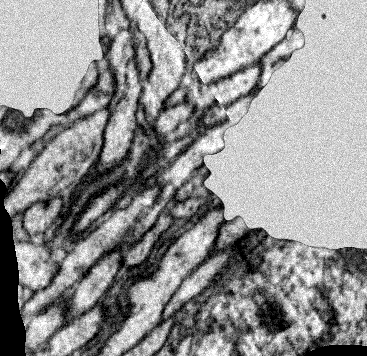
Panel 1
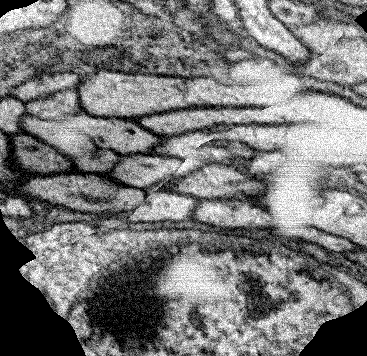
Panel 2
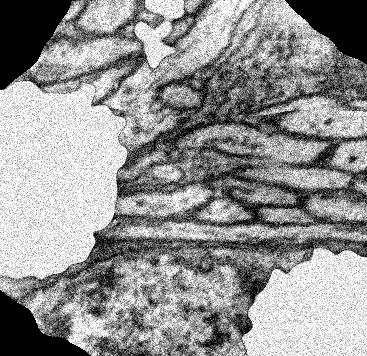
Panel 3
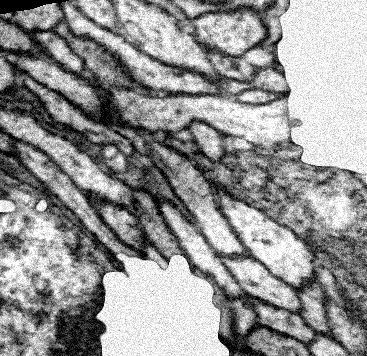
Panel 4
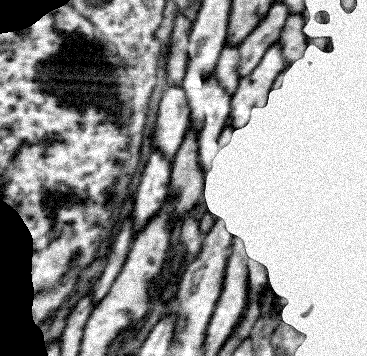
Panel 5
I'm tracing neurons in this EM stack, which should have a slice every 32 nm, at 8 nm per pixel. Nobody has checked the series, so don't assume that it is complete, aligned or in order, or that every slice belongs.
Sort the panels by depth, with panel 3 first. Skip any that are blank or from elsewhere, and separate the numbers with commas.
3, 4, 1, 5, 2

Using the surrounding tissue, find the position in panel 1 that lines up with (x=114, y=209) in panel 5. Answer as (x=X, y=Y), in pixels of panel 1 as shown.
(x=236, y=268)

